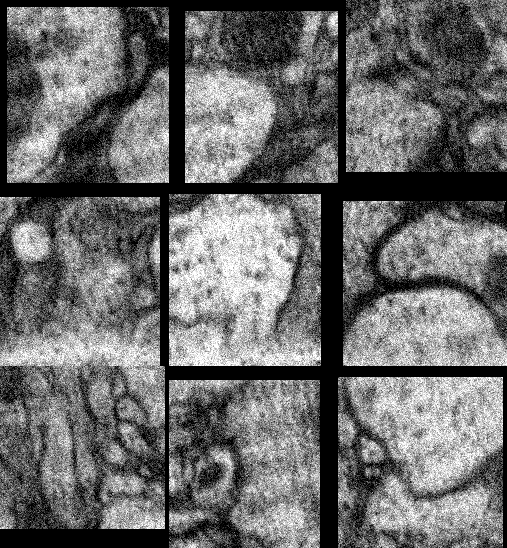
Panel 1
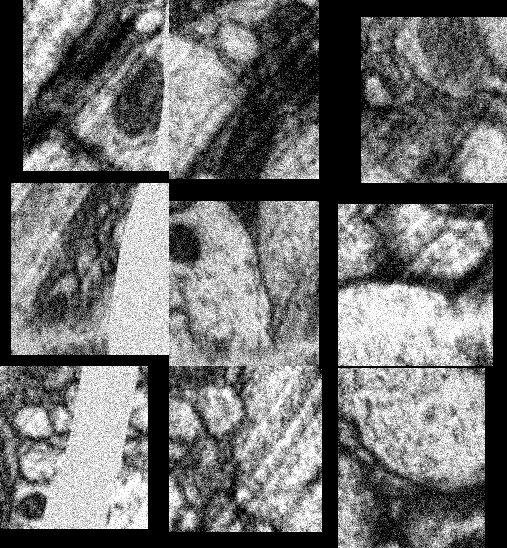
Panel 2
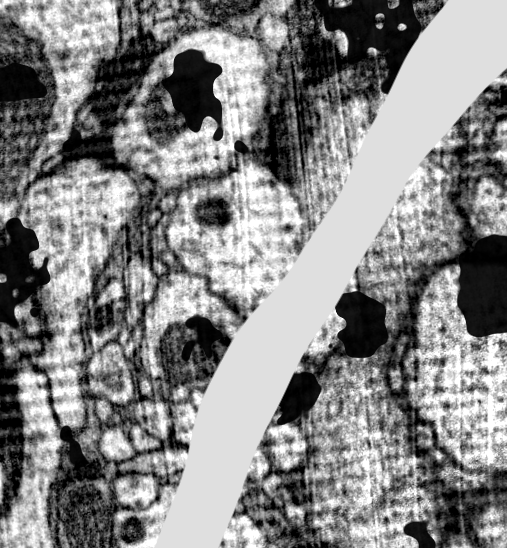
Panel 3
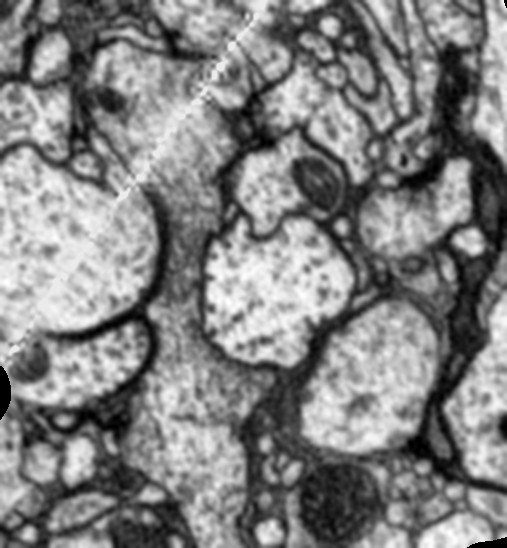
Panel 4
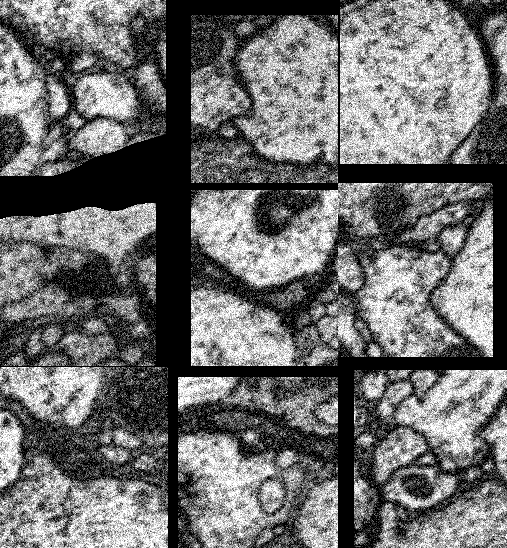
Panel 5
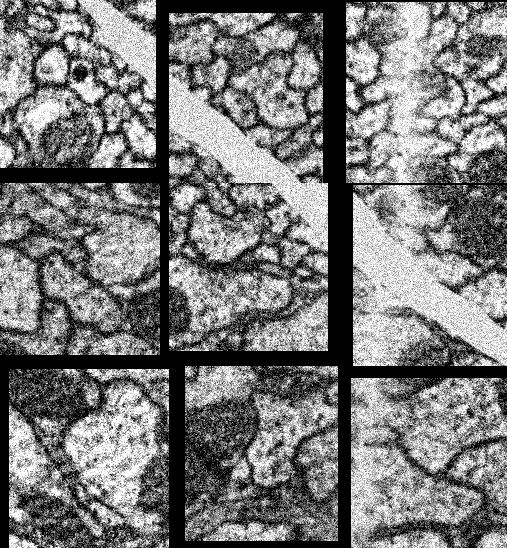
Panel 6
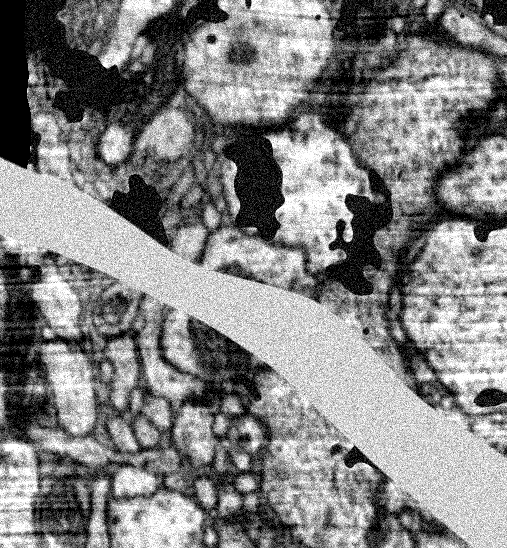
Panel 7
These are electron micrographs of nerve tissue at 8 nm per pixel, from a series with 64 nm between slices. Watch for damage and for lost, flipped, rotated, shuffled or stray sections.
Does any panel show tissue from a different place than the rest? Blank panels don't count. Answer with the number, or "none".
6

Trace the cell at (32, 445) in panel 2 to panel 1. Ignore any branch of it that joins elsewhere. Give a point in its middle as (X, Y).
(113, 485)

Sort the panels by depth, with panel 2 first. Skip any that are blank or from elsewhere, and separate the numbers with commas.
2, 3, 7, 1, 4, 5

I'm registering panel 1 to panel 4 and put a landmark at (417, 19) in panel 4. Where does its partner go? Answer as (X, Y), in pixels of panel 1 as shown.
(32, 435)

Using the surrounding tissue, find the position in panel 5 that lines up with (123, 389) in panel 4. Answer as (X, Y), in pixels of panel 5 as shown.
(33, 44)

